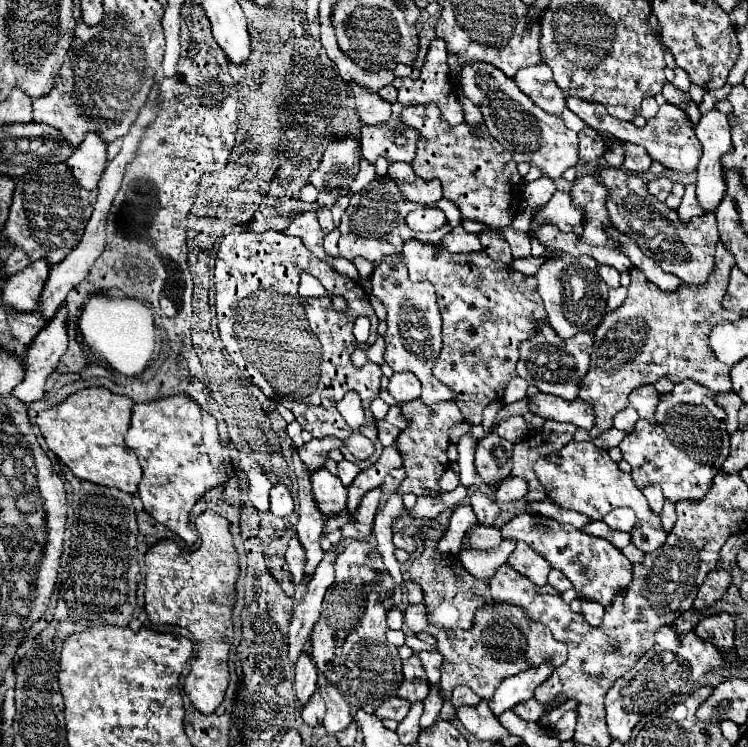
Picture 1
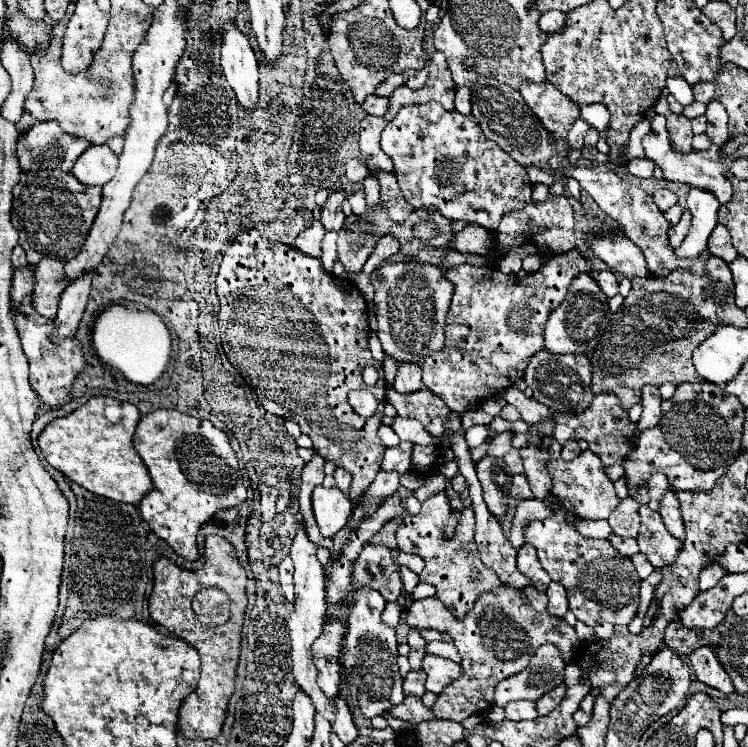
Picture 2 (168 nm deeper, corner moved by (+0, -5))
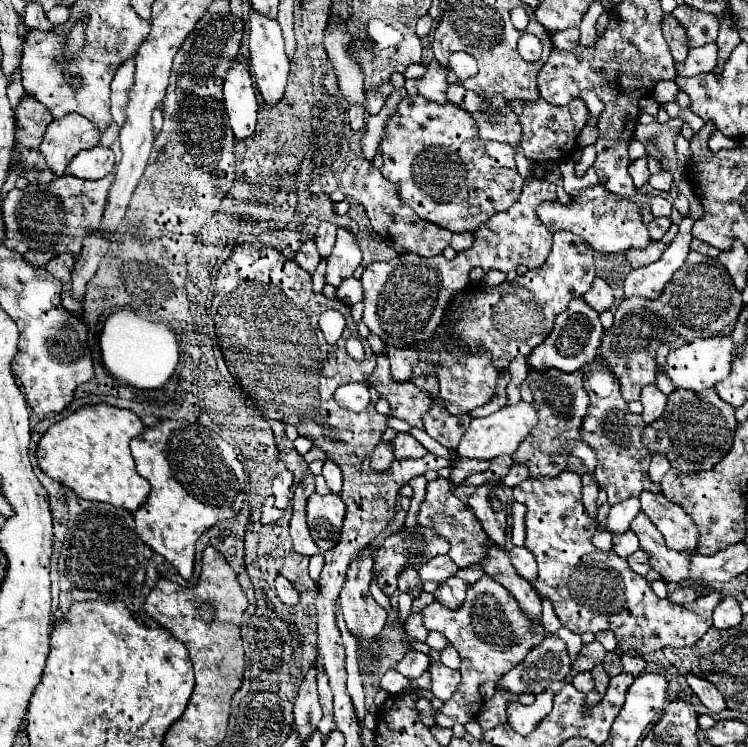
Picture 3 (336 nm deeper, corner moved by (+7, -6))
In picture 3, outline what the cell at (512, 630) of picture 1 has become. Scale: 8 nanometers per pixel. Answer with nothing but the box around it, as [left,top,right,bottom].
[424,576,546,728]

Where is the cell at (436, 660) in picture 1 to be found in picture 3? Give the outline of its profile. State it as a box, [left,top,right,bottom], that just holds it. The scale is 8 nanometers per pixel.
[430,662,460,700]

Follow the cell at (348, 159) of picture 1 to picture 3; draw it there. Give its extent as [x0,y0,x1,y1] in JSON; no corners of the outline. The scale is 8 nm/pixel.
[316,222,336,258]

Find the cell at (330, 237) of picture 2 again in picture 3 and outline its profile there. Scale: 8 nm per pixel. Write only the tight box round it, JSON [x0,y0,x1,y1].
[314,260,326,292]

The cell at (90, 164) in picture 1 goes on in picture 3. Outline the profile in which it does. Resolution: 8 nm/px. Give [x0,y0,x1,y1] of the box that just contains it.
[68,146,114,180]

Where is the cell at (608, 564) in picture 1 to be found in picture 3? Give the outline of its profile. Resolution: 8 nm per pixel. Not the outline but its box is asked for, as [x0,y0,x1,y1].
[514,472,724,654]

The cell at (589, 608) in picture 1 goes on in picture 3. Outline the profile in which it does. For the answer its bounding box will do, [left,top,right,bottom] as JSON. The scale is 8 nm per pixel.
[596,630,616,652]

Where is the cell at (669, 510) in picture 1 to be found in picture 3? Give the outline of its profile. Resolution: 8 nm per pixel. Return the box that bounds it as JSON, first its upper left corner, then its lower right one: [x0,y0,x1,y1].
[640,492,698,552]

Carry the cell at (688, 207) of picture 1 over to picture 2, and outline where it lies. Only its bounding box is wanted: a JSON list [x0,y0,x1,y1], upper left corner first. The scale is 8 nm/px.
[669,211,691,249]

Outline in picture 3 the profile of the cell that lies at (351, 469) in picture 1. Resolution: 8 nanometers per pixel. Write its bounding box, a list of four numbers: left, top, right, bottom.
[322,460,342,494]

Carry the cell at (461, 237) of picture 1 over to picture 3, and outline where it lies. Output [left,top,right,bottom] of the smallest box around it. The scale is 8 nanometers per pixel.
[450,232,474,252]

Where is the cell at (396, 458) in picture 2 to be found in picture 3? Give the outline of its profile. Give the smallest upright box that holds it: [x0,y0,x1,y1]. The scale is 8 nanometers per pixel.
[392,434,426,460]

